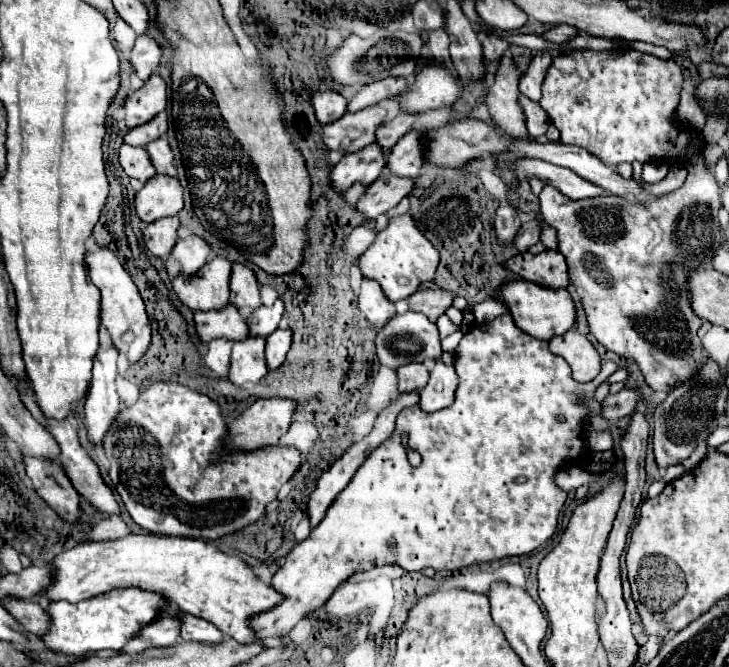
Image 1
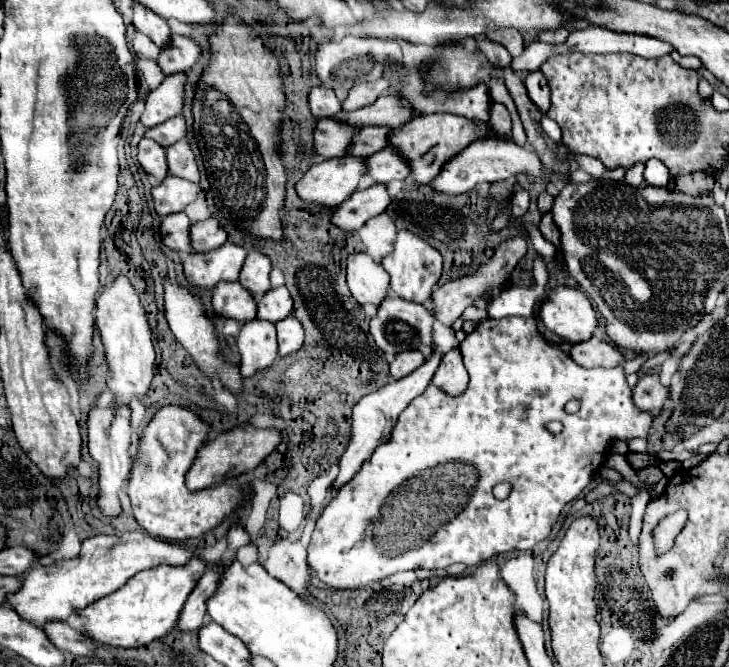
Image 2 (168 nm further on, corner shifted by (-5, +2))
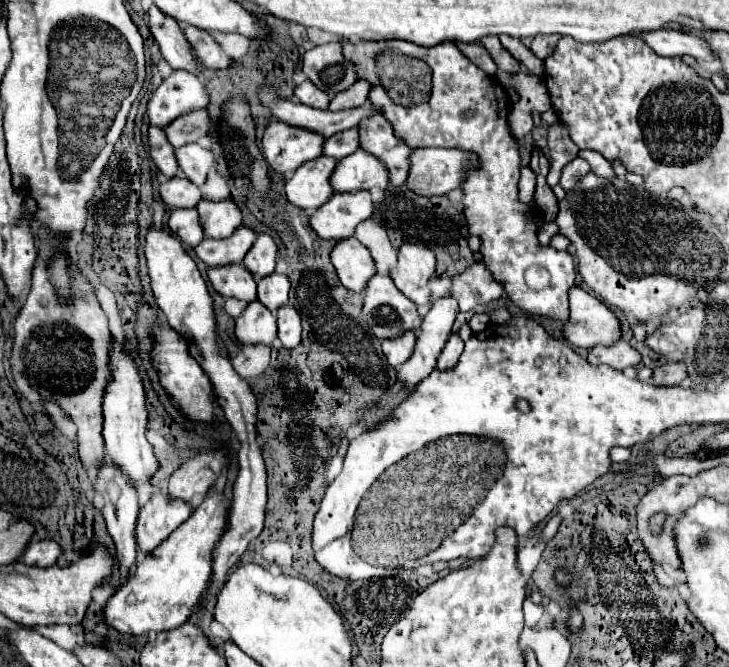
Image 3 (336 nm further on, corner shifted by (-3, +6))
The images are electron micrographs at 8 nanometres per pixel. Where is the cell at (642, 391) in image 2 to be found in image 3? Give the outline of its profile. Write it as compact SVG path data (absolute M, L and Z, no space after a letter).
M660 364L654 368L652 384L654 386L678 386L686 378L684 364Z

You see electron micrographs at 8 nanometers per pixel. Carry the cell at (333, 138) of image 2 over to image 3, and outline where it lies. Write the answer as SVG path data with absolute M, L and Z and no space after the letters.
M272 122L262 138L264 158L276 172L292 172L300 164L324 154L326 138L308 128Z

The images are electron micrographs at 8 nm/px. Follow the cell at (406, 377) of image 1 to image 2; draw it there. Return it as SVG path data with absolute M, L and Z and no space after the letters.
M410 350L410 352L398 352L394 360L390 362L390 374L392 378L404 378L410 372L414 372L420 364L424 362L424 354L420 350Z

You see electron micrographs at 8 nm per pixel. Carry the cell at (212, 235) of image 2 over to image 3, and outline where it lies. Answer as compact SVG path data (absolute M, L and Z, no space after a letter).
M202 200L198 202L196 210L206 238L214 238L214 240L228 238L242 222L242 214L232 200L222 200L222 202Z

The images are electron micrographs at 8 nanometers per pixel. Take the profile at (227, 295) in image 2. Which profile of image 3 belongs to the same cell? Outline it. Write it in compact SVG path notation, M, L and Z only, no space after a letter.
M238 264L238 268L208 268L208 280L224 298L236 298L246 304L256 300L254 276Z

